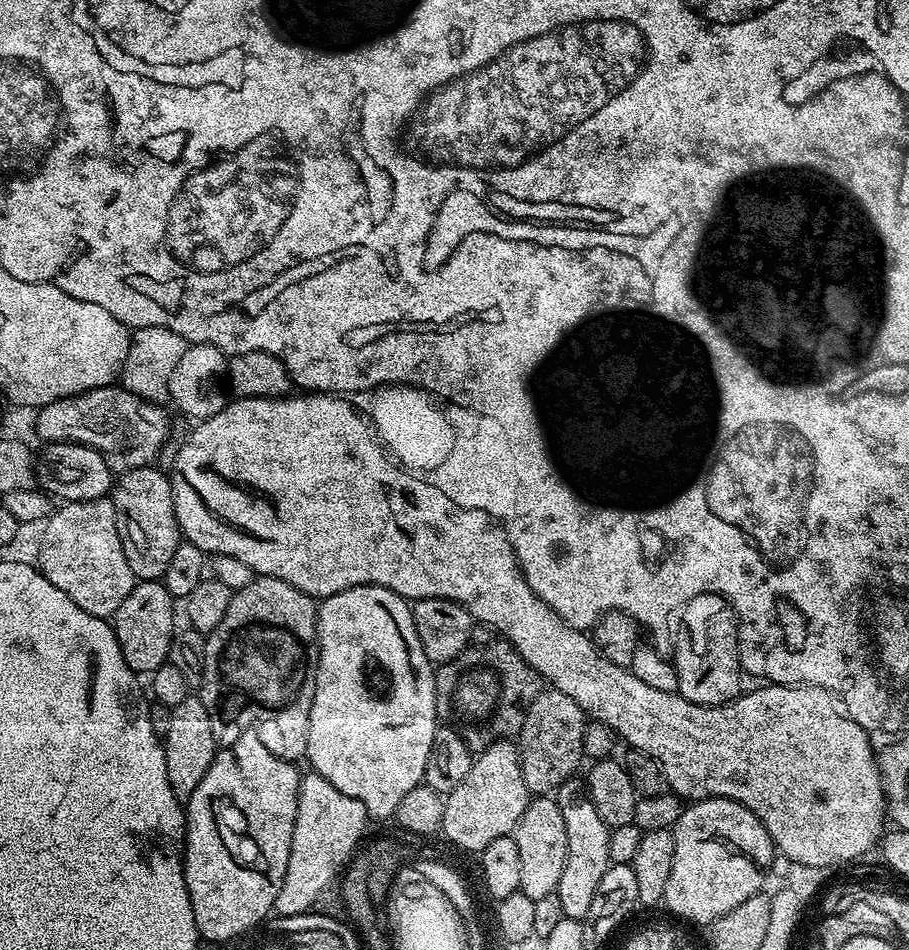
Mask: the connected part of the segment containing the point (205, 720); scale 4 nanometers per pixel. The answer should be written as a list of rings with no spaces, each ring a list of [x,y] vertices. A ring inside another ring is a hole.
[[[196,694],[188,695],[171,710],[170,731],[162,738],[166,770],[170,778],[170,790],[174,790],[177,800],[187,802],[194,794],[194,790],[198,790],[198,782],[202,782],[206,770],[210,770],[212,759],[217,754],[217,725],[214,723],[214,717],[209,714],[199,695]]]

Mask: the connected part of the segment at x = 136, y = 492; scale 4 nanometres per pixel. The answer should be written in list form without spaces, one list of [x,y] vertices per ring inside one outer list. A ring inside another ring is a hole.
[[[132,468],[124,477],[115,481],[110,493],[112,505],[116,508],[116,521],[120,536],[124,540],[126,562],[130,562],[130,570],[137,581],[163,581],[166,566],[170,566],[170,557],[174,550],[182,543],[180,523],[176,517],[176,494],[172,490],[172,480],[164,472],[156,468]]]

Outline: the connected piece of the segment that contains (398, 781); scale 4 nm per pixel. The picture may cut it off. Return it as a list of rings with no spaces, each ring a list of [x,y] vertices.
[[[363,584],[354,586],[350,590],[342,590],[333,596],[323,597],[316,609],[316,647],[318,655],[315,657],[316,665],[316,689],[314,690],[314,702],[310,710],[310,734],[308,735],[308,747],[306,760],[312,763],[311,771],[315,775],[326,778],[330,786],[342,790],[342,794],[350,794],[368,811],[373,821],[395,817],[396,808],[424,779],[426,762],[430,758],[430,750],[434,742],[434,734],[438,727],[436,721],[436,676],[434,665],[426,658],[422,650],[422,642],[418,642],[418,630],[414,630],[414,618],[409,601],[396,592],[383,588],[377,584]]]

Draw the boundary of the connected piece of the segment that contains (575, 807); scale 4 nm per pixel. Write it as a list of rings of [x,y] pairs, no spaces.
[[[573,778],[561,784],[554,799],[562,810],[562,818],[566,822],[566,867],[562,869],[562,878],[556,887],[558,898],[562,898],[562,910],[570,920],[583,921],[590,910],[590,902],[594,902],[594,893],[598,890],[598,882],[602,882],[602,874],[606,874],[610,858],[609,829],[602,818],[598,818],[598,810],[594,810],[594,802],[590,802],[587,791],[581,781]]]

